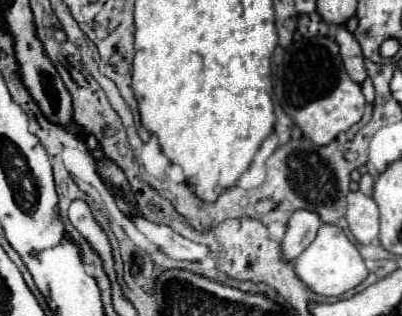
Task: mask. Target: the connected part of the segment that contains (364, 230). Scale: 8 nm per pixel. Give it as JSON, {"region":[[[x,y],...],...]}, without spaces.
{"region":[[[360,190],[346,196],[348,210],[346,220],[348,228],[360,244],[370,244],[378,236],[378,208],[370,196],[364,196]]]}

